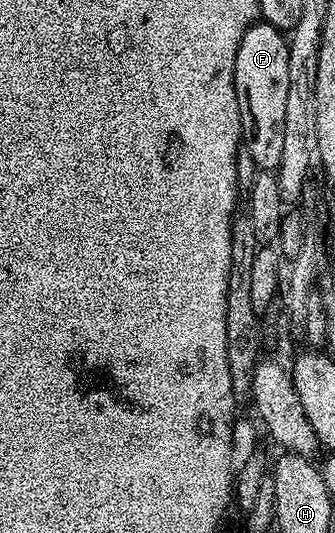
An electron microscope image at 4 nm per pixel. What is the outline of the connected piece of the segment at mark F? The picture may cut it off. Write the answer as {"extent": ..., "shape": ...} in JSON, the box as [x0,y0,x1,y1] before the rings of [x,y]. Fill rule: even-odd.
{"extent":[234,22,290,170],"shape":[[[257,22],[245,29],[234,58],[234,90],[238,98],[242,148],[250,152],[260,170],[276,170],[282,159],[283,122],[290,83],[288,43],[281,29]]]}

